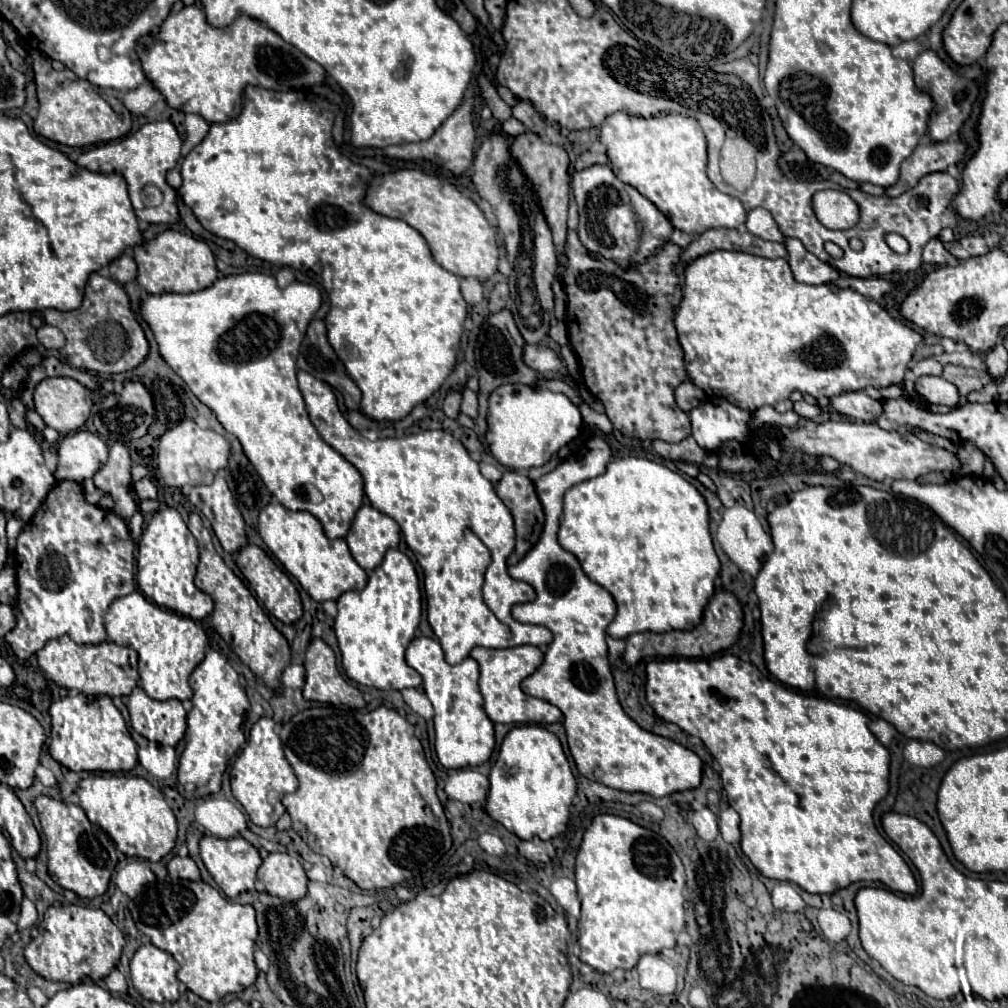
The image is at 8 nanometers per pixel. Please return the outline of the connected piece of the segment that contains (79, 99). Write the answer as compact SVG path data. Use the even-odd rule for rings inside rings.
M45 57L35 59L33 65L35 65L37 99L39 99L39 115L35 117L33 127L37 135L43 135L51 141L71 147L87 147L115 141L129 133L131 123L125 123L89 81L79 79L69 69L63 71L51 69L51 63Z

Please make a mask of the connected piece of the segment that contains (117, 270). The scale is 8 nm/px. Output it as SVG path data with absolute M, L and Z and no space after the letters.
M121 255L119 259L115 259L109 265L109 271L111 271L111 277L121 285L131 283L137 277L137 265L135 265L133 257L129 257L129 255Z

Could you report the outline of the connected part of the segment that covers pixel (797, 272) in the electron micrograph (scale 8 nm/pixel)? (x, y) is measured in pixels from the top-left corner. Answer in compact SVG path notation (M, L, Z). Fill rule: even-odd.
M785 239L785 247L789 251L789 265L793 271L793 277L799 283L807 285L823 285L823 283L833 283L841 277L841 273L831 267L829 263L823 263L819 257L809 253L799 239Z

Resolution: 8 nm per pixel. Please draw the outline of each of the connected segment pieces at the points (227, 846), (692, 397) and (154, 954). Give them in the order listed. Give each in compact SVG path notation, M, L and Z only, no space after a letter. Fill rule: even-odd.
M205 835L199 841L199 853L201 853L201 859L203 859L209 875L213 877L213 881L219 885L219 889L227 897L235 897L239 893L255 889L255 879L257 879L257 869L261 865L261 857L257 853L257 849L243 837L219 839L213 835Z
M691 381L681 383L681 385L677 387L677 391L675 391L675 401L677 401L677 405L679 405L683 411L691 411L693 407L701 405L703 399L705 399L703 389L699 389L697 385L693 385Z
M143 943L131 959L133 987L149 1001L175 1003L179 999L177 961L163 949Z

